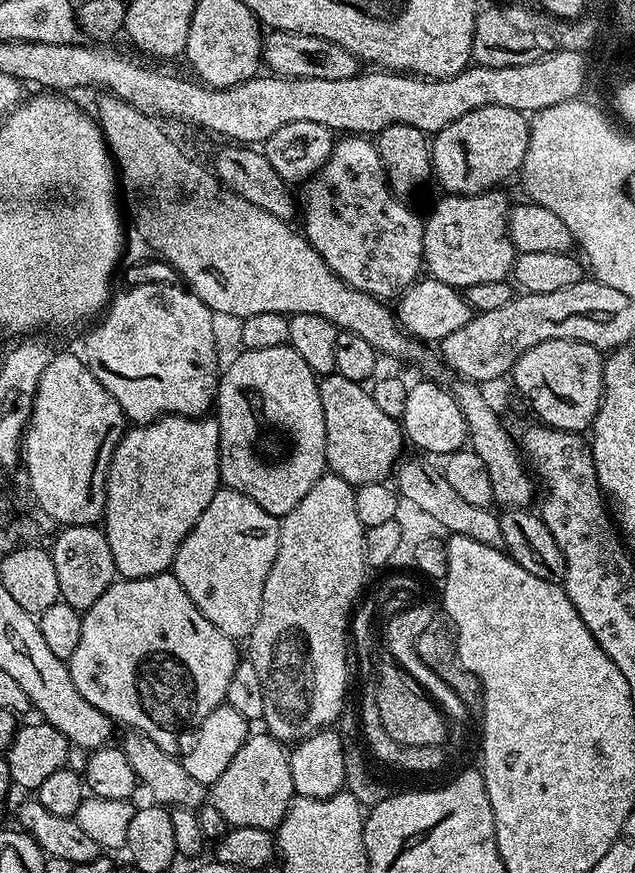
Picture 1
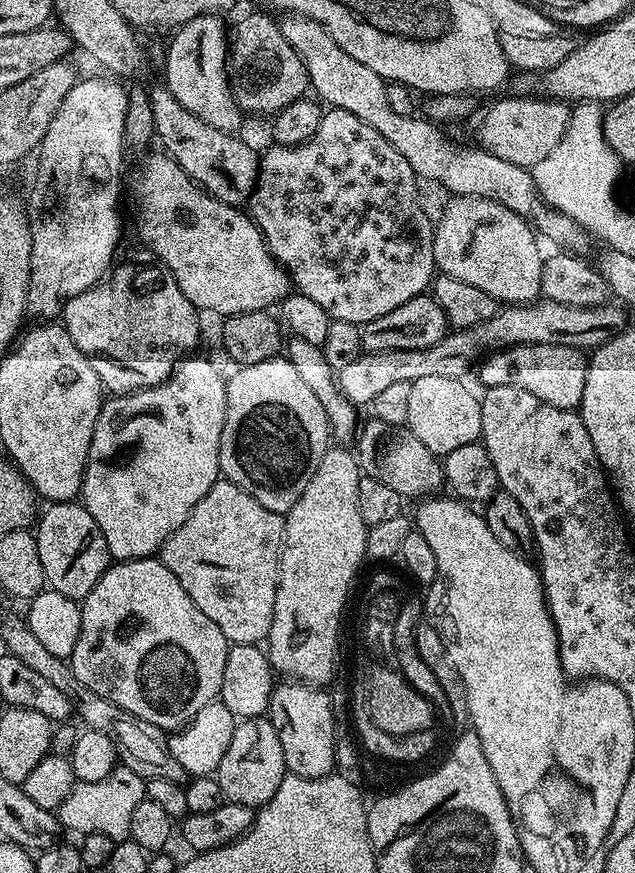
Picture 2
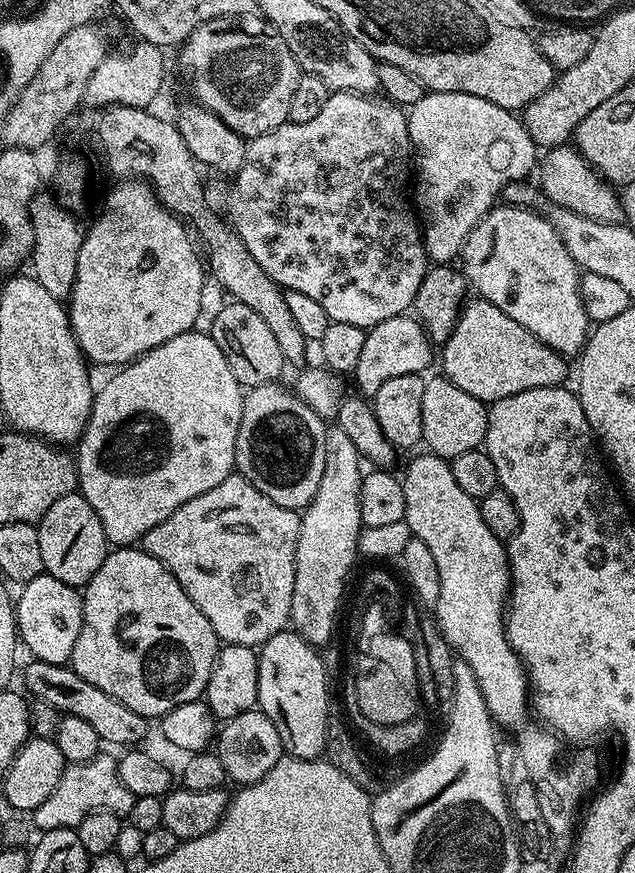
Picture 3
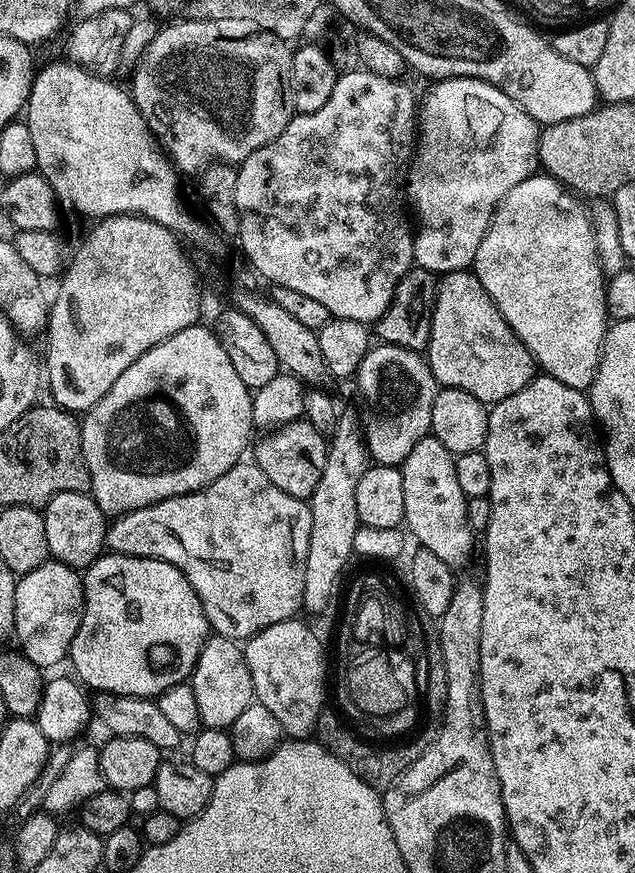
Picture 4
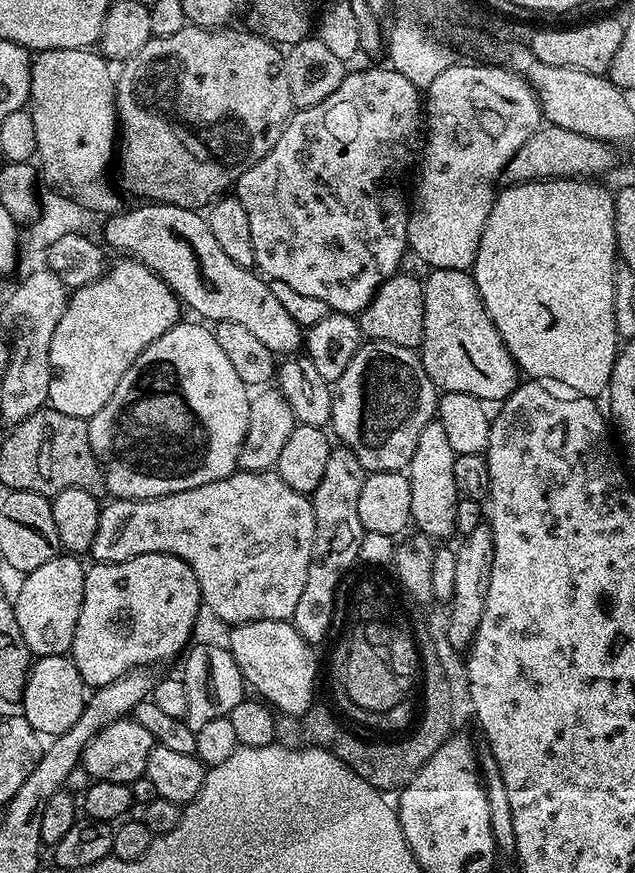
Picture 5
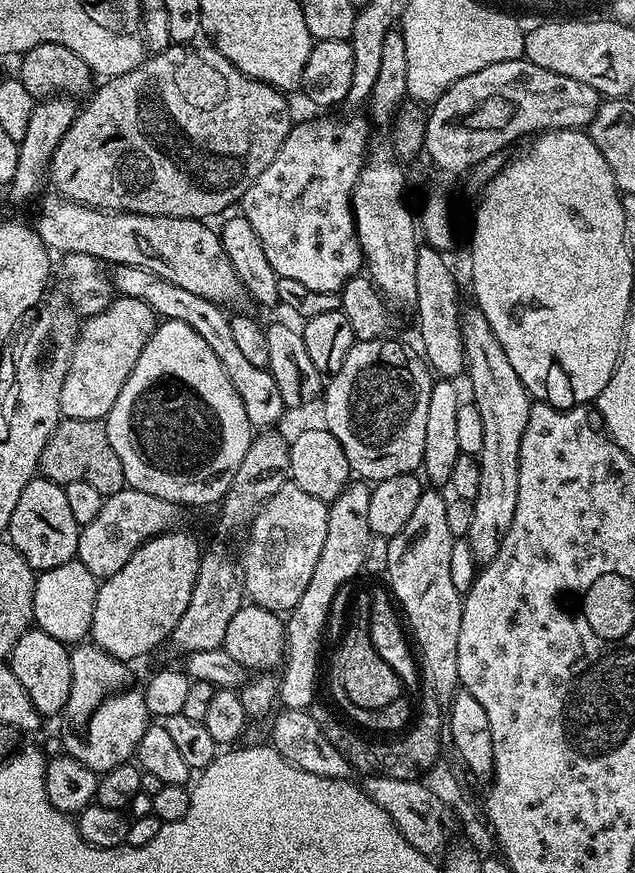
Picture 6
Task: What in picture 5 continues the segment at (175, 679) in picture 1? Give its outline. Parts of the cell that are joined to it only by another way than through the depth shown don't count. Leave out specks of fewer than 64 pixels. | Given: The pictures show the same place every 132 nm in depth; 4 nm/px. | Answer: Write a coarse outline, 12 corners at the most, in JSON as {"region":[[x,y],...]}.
{"region":[[182,558],[84,574],[70,653],[109,684],[189,647],[202,612]]}

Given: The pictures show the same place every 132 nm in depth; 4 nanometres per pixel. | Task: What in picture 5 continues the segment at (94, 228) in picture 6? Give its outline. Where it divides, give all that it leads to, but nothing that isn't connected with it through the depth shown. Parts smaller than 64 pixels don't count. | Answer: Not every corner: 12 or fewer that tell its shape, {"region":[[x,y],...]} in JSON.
{"region":[[155,202],[105,219],[107,247],[181,303],[241,323],[276,356],[303,329],[199,211]]}

